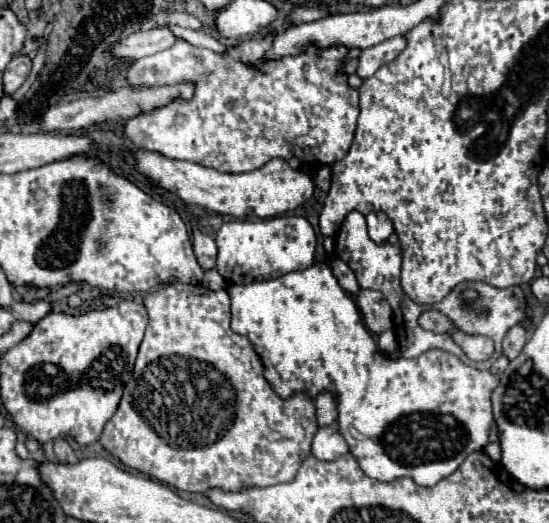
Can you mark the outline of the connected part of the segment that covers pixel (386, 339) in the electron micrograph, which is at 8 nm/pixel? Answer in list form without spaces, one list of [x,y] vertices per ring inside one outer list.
[[[392,329],[384,331],[380,337],[378,337],[378,347],[384,351],[384,353],[394,353],[398,349],[398,343],[396,343],[396,335]]]

